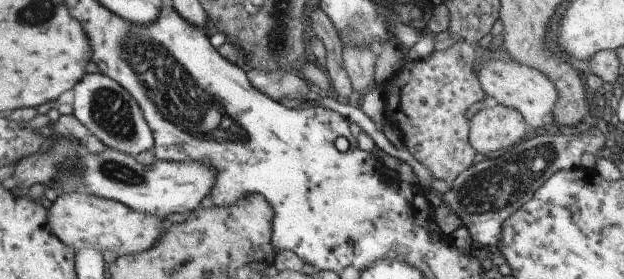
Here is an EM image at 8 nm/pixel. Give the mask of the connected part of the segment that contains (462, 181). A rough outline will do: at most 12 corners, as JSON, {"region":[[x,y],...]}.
{"region":[[546,133],[463,170],[448,206],[471,242],[497,246],[501,222],[560,169],[599,156],[596,135]]}

